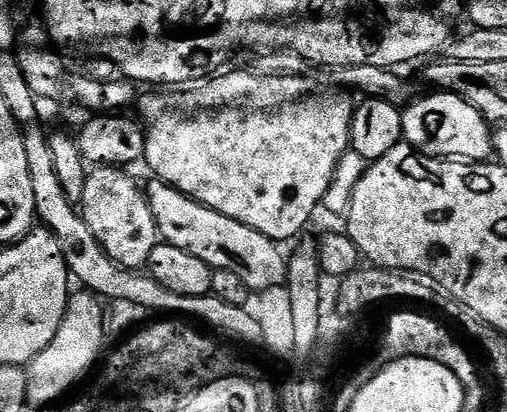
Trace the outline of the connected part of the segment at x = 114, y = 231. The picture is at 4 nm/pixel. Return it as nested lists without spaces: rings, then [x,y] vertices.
[[[116,165],[93,166],[86,177],[86,189],[82,189],[78,210],[86,225],[90,225],[90,233],[98,237],[102,249],[110,253],[114,262],[121,267],[140,269],[156,248],[158,232],[145,188],[139,187],[124,171],[127,170]]]

